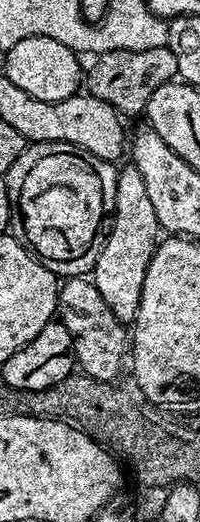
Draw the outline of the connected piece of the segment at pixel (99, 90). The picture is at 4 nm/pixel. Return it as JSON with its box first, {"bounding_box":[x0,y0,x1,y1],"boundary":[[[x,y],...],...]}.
{"bounding_box":[84,46,178,119],"boundary":[[[167,46],[153,47],[147,50],[114,50],[97,54],[95,63],[84,77],[84,85],[89,96],[108,103],[123,118],[129,119],[145,114],[148,99],[152,91],[164,83],[178,77],[176,55]]]}

